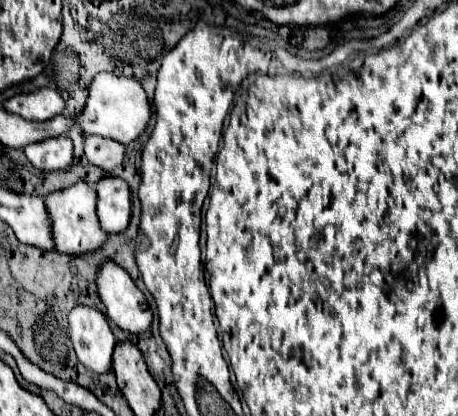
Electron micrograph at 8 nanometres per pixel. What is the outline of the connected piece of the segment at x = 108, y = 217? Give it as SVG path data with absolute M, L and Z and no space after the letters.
M105 176L97 182L97 220L107 234L123 232L131 218L131 194L123 178Z

